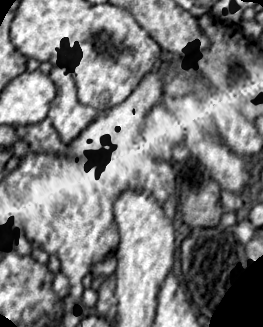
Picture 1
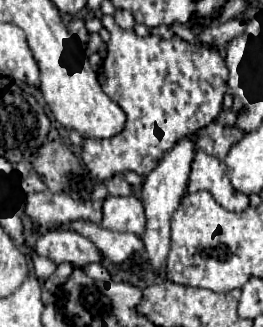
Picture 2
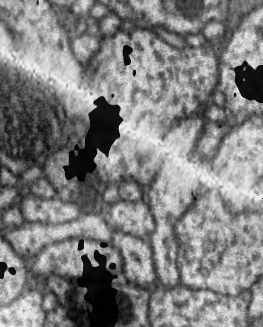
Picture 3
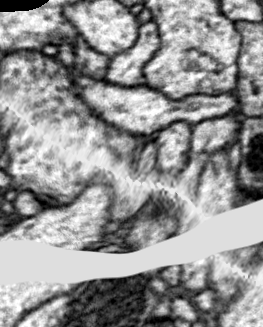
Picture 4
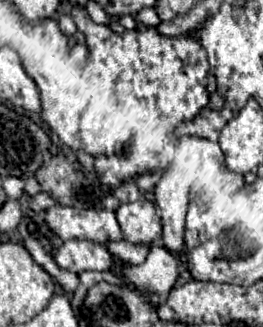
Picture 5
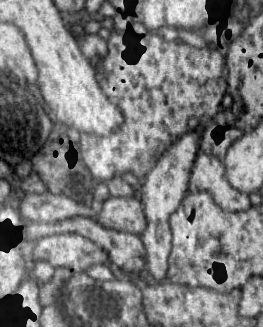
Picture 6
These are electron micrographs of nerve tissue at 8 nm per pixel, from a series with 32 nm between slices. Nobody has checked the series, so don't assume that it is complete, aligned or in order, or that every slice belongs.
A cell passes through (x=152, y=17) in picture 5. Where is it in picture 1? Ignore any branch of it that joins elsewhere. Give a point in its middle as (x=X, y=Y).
(x=24, y=247)

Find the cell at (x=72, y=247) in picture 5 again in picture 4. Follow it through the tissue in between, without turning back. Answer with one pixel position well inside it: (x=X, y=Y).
(x=218, y=188)

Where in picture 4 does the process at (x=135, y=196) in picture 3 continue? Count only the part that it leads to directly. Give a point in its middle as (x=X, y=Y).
(x=148, y=157)

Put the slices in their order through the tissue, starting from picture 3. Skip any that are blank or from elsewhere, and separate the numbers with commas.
3, 4, 6, 2, 1, 5

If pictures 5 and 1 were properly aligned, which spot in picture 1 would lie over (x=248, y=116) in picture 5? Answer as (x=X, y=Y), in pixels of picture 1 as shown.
(x=7, y=113)

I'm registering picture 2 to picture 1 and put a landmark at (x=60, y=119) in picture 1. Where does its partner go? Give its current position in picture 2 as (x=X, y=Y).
(x=213, y=165)

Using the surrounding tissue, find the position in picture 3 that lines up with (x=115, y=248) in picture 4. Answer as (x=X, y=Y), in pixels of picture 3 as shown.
(x=55, y=134)

